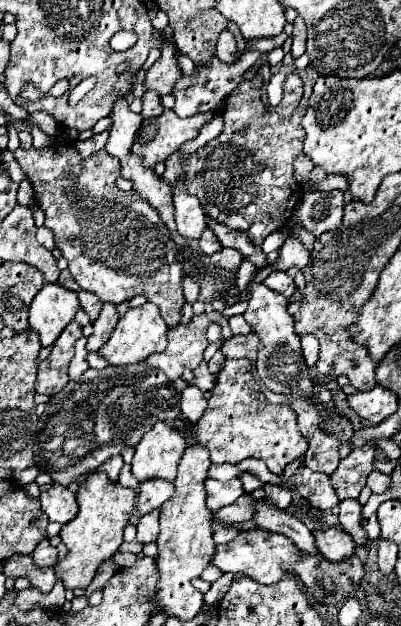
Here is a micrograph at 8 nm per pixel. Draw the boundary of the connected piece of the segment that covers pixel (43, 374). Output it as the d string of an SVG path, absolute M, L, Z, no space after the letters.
M70 322L60 338L54 342L54 348L46 360L40 362L36 392L38 394L56 394L68 384L68 364L74 356L74 344L82 336L82 328L76 322Z

